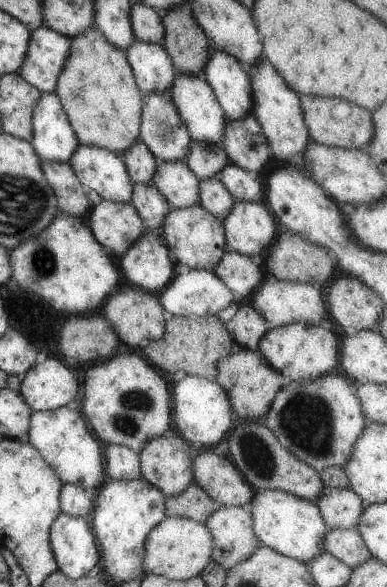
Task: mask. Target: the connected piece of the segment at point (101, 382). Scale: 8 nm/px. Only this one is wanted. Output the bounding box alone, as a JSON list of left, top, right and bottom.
[81,353,173,452]

